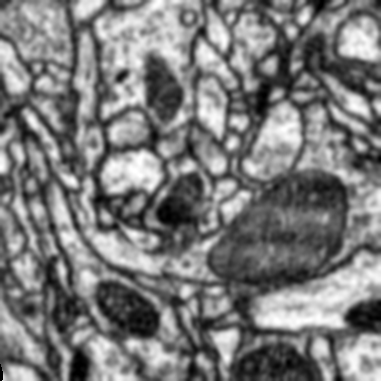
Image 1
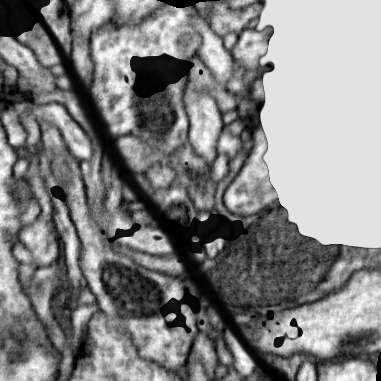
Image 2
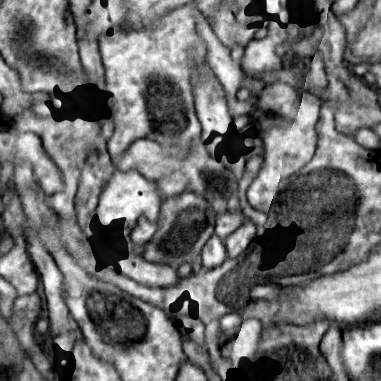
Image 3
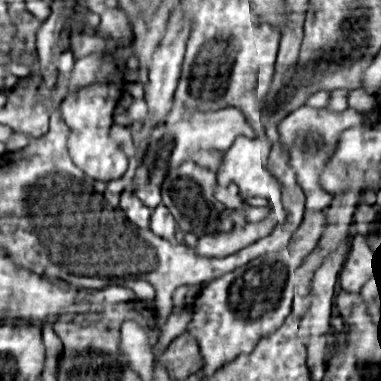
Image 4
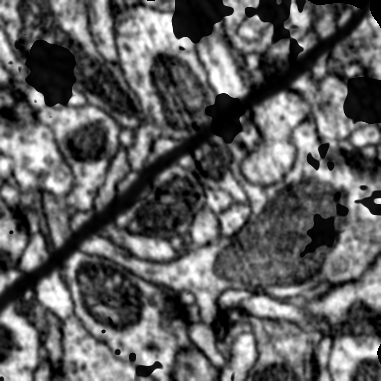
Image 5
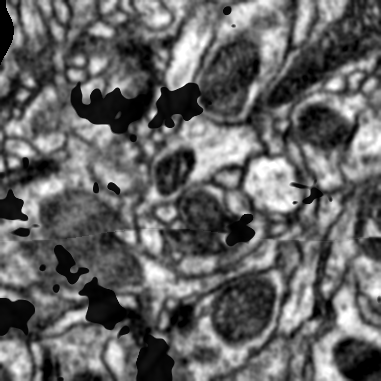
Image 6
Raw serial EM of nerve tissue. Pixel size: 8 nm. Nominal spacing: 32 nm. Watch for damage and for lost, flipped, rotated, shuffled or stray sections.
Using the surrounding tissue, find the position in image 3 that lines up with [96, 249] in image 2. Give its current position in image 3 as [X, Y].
[78, 276]

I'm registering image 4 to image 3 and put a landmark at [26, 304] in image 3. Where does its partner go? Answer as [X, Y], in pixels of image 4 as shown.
[352, 302]

